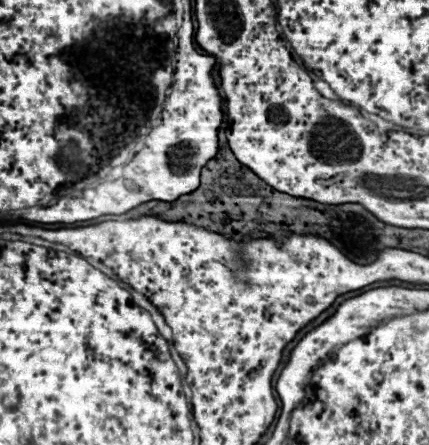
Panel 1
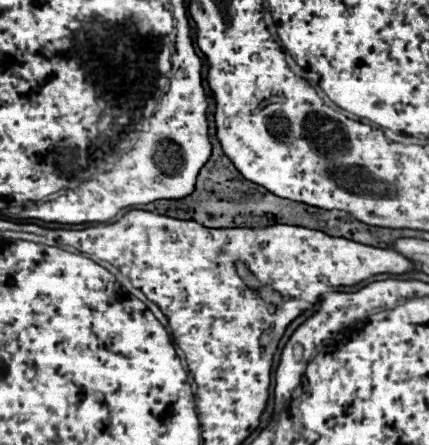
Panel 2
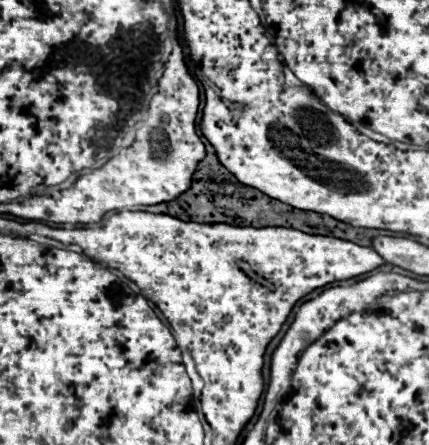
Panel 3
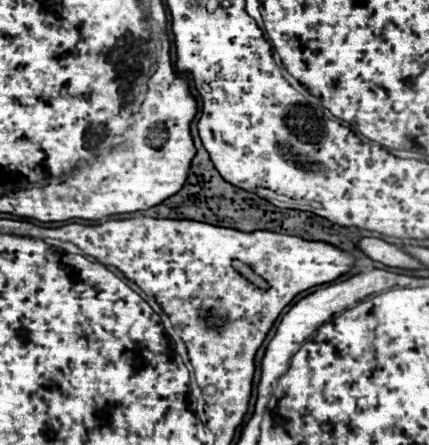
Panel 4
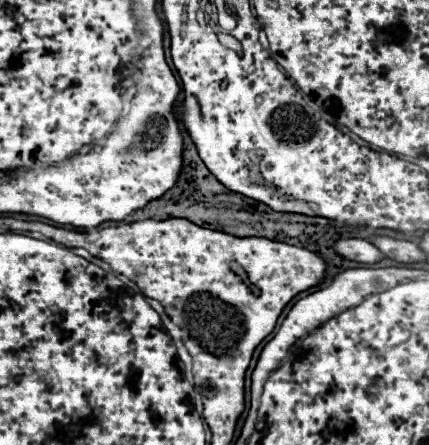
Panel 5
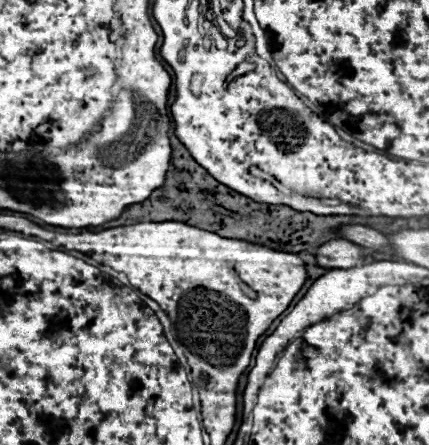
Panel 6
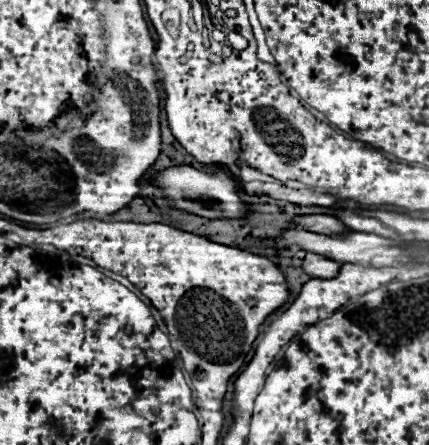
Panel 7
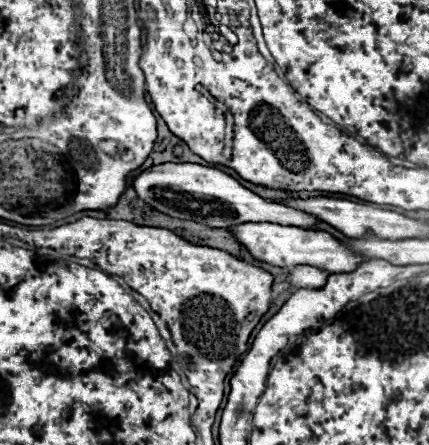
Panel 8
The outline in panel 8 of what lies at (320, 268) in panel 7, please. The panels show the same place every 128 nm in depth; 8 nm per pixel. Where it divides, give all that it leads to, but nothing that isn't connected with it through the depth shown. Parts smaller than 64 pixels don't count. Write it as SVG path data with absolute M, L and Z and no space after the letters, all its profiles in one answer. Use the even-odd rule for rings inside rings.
M294 266L292 274L290 274L290 282L296 288L322 288L328 280L328 272L320 270L320 268L312 268L312 266Z

